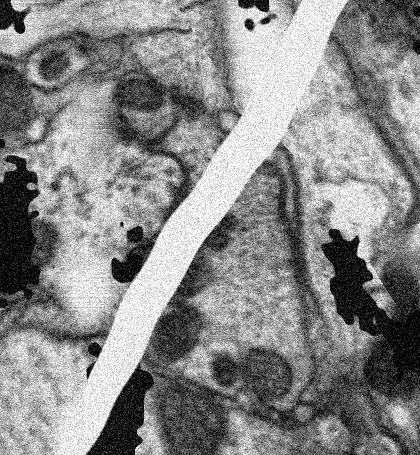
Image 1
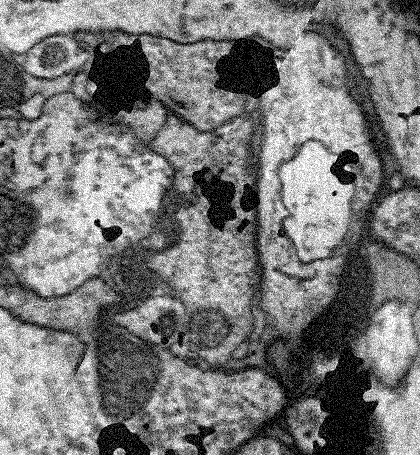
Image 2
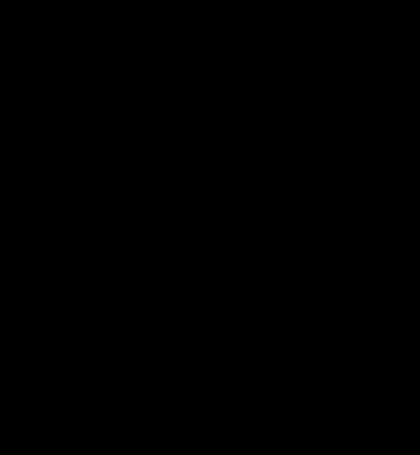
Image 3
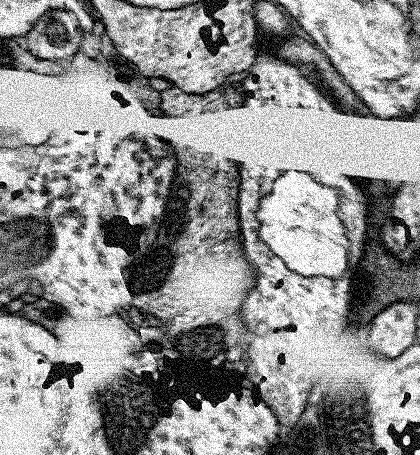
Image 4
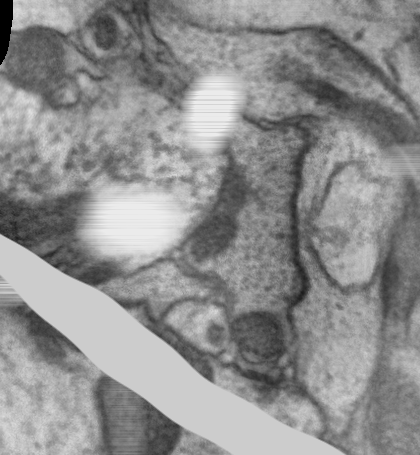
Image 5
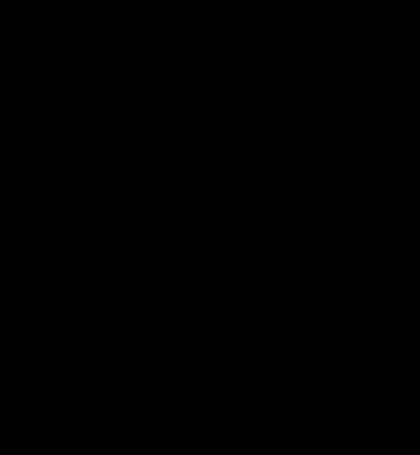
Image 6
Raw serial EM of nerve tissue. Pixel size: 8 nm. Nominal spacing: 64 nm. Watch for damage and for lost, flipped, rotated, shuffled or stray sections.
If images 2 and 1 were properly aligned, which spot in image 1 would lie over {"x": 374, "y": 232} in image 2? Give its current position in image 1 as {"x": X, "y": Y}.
{"x": 413, "y": 244}

